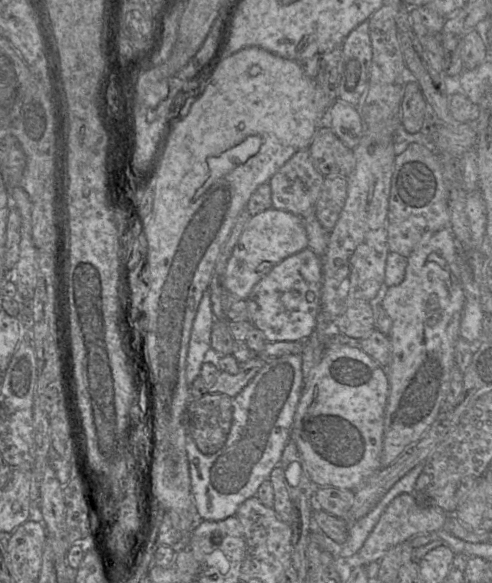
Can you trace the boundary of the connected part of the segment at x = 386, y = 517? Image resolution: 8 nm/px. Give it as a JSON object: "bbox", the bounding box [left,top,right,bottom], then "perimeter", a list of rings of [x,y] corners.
{"bbox":[347,494,448,566],"perimeter":[[[400,494],[384,510],[359,552],[347,560],[352,566],[367,566],[372,562],[379,562],[396,545],[406,542],[416,535],[441,530],[448,515],[438,508],[419,504],[412,494]]]}

